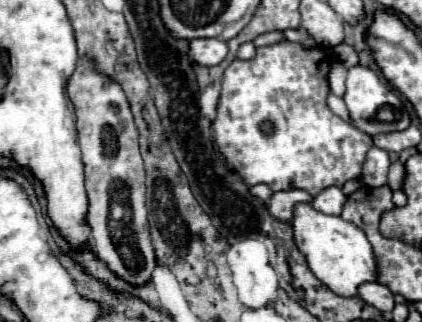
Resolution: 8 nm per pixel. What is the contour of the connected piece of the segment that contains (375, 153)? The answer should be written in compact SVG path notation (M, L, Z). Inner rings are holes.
M371 147L367 153L367 159L363 163L363 183L367 187L383 187L387 183L387 171L389 171L391 159L387 151L379 147Z

